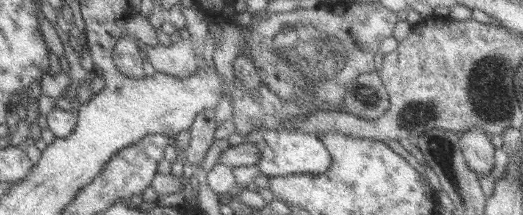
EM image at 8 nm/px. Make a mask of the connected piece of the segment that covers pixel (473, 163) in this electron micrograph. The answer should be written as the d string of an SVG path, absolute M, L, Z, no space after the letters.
M478 128L459 133L460 151L464 161L477 177L486 177L493 169L494 146L489 136Z

